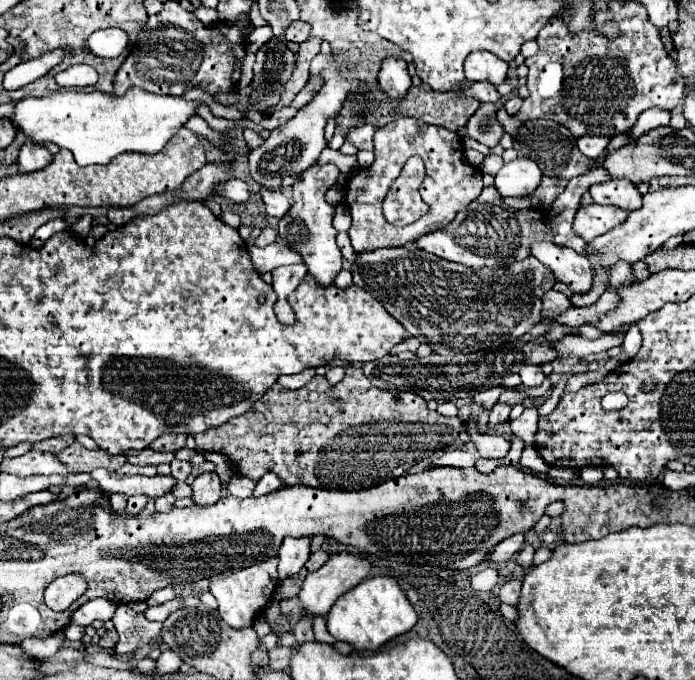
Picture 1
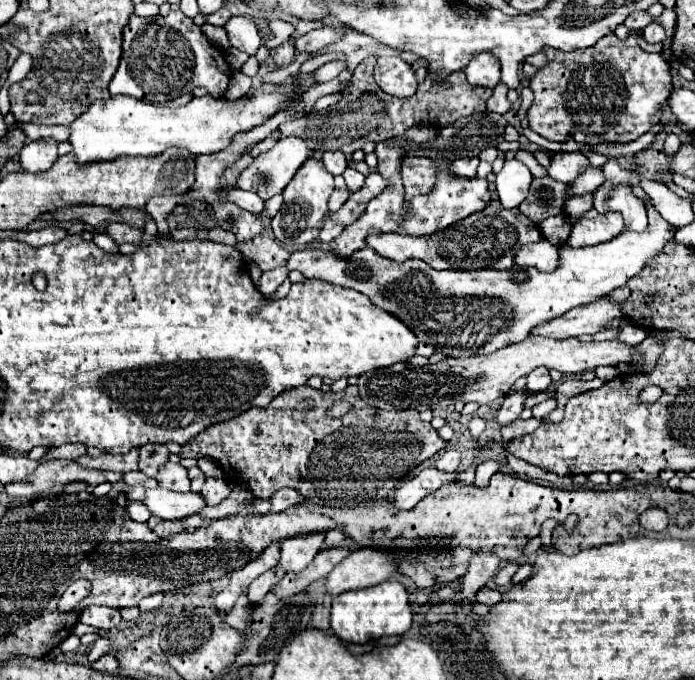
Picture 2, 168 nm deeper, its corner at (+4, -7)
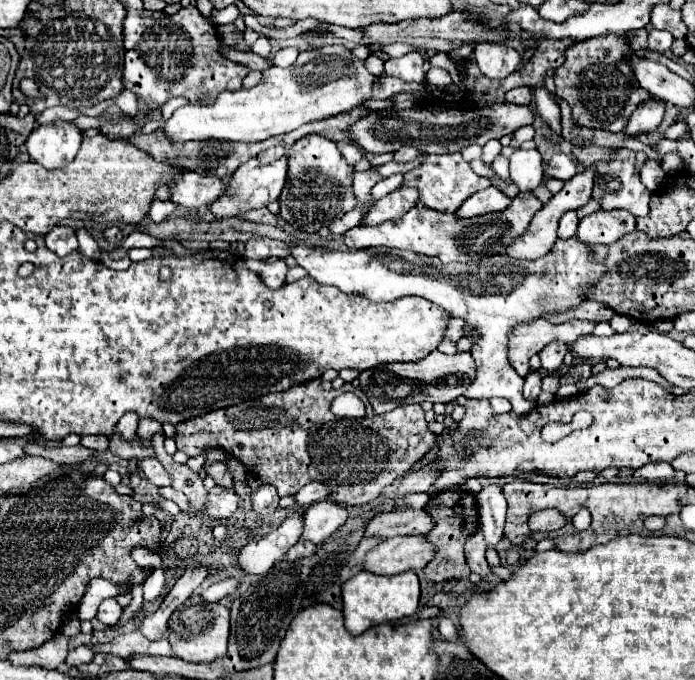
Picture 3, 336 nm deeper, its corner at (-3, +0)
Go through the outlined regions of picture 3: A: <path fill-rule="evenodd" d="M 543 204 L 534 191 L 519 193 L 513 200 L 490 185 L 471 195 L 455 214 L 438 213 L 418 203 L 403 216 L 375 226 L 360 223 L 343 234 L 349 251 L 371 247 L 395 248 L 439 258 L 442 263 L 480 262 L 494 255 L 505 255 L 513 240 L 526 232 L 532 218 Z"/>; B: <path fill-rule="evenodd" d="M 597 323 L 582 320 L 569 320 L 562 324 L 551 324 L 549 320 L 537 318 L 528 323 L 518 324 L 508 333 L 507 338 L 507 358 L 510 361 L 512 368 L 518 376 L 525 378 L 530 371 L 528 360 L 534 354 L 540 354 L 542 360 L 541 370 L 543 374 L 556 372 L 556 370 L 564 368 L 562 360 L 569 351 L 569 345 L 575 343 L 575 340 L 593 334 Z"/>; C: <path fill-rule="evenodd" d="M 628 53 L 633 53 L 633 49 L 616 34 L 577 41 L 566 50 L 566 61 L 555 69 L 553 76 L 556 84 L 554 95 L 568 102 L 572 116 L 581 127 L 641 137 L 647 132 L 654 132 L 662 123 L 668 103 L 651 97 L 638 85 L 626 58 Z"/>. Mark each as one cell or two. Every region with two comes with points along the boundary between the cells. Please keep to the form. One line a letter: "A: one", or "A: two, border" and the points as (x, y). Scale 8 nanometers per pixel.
A: two, border (512, 200), (506, 209), (497, 212), (466, 218), (454, 214)
B: two, border (568, 345), (559, 339), (553, 340), (539, 353)
C: two, border (650, 97), (642, 101), (633, 110), (623, 131)

